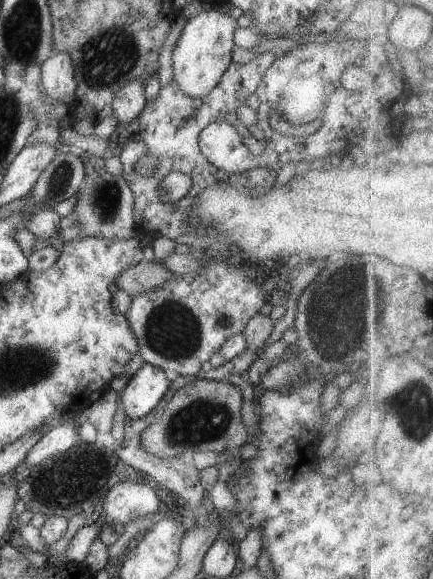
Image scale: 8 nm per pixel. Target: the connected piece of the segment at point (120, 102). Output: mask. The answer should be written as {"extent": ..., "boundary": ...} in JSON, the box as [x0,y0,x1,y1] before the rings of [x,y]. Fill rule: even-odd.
{"extent":[112,79,147,126],"boundary":[[[133,79],[117,91],[113,99],[112,115],[117,117],[120,126],[129,125],[143,112],[147,105],[145,86],[146,83],[141,83],[139,79]]]}

